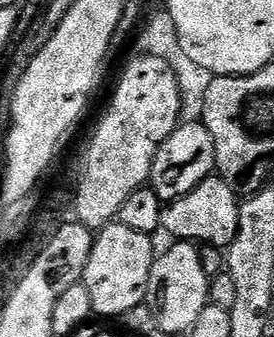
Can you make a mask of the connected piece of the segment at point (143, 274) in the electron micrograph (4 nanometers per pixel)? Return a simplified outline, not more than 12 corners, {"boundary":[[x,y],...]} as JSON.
{"boundary":[[95,234],[82,284],[97,318],[145,304],[149,234]]}

